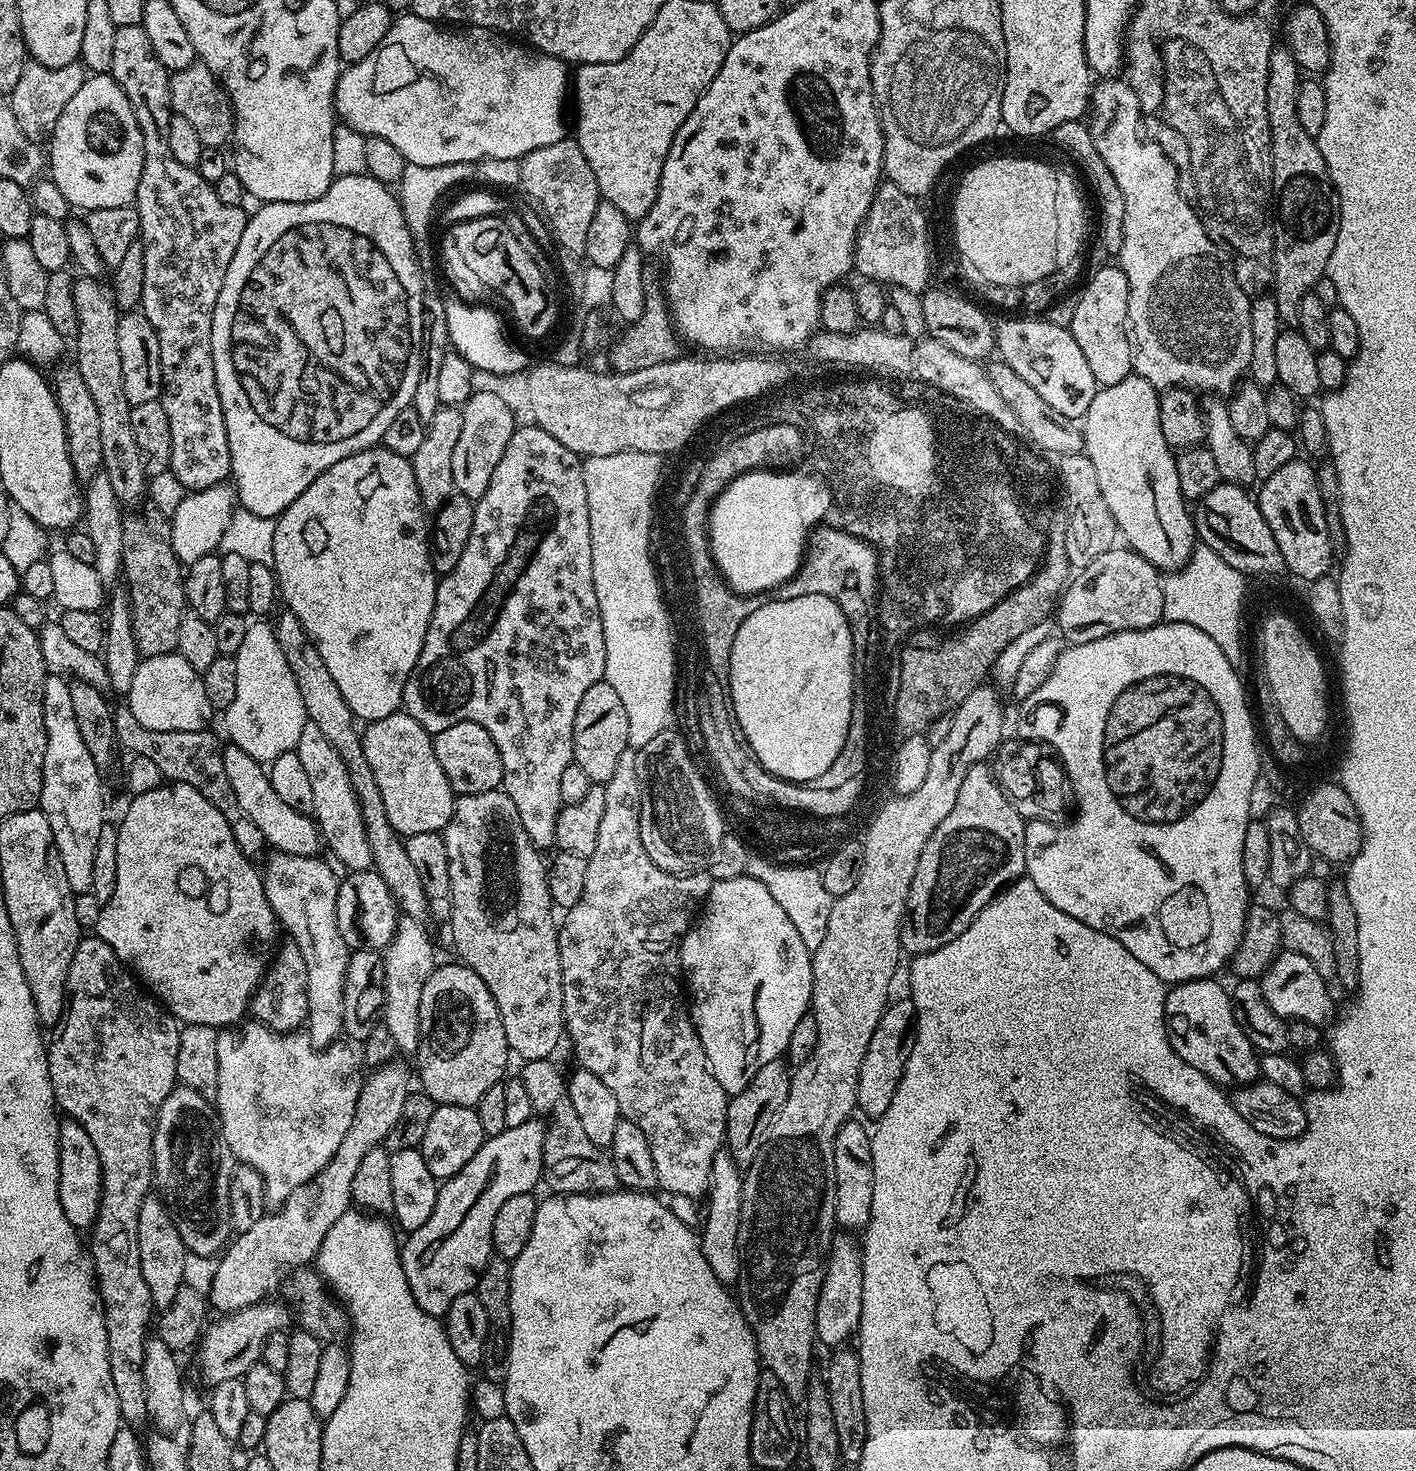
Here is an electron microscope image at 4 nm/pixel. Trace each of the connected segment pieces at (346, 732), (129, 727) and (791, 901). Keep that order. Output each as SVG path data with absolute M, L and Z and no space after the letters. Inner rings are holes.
M284 610L281 613L281 616L274 620L278 646L282 646L282 654L290 665L290 674L294 674L294 682L302 694L302 706L306 706L308 722L322 730L326 742L330 742L330 746L338 750L350 774L350 786L360 803L366 838L370 842L372 868L382 878L382 882L386 882L399 911L407 919L424 924L429 919L426 890L422 887L422 878L418 875L418 870L414 870L414 862L410 862L410 854L406 854L404 840L390 826L390 818L386 818L386 806L382 806L382 790L378 790L378 782L374 782L374 770L370 770L370 762L366 762L364 741L358 728L356 732L358 721L352 715L350 706L346 706L342 690L338 690L330 670L326 670L326 662L322 662L322 654L318 654L316 643L308 637L302 622L298 622L298 618L292 612Z
M120 706L115 709L116 717L116 739L121 745L129 748L132 756L150 758L155 762L158 770L162 770L165 781L194 786L202 798L206 798L229 822L235 821L241 815L234 790L231 789L230 779L223 769L222 744L216 741L216 736L209 730L198 732L163 732L162 730L150 730L130 714L127 706Z
M759 854L749 855L747 875L753 876L770 894L774 894L774 902L786 910L786 918L794 922L794 930L802 934L802 942L810 950L822 946L822 938L826 938L826 922L830 922L830 910L834 897L826 886L822 886L820 877L821 869L804 868L803 863L799 864L777 864L776 861L767 859Z

